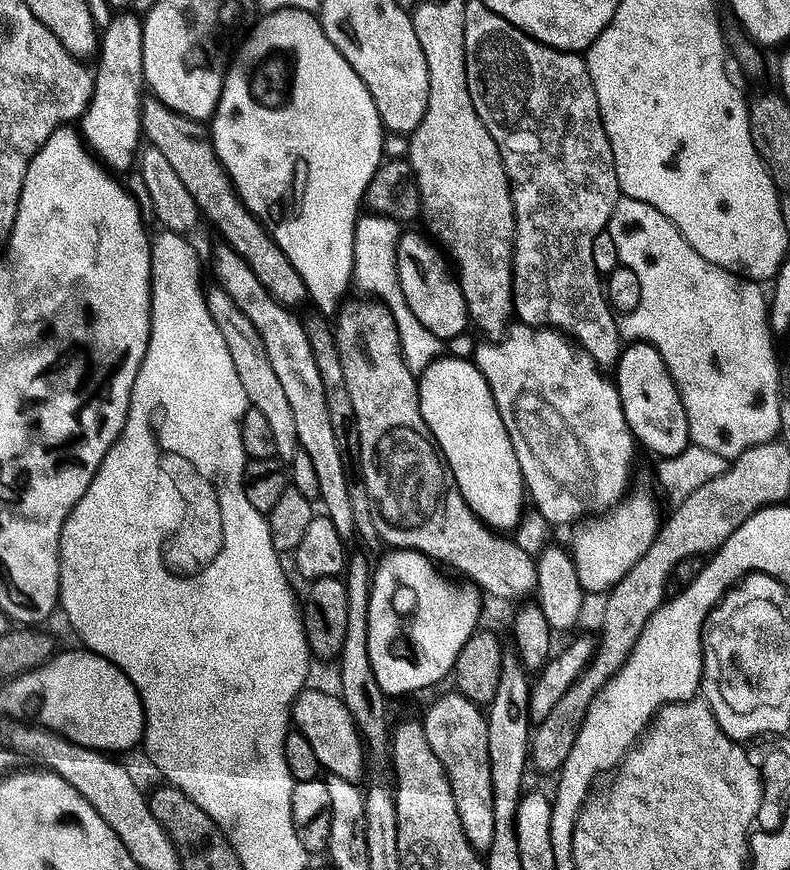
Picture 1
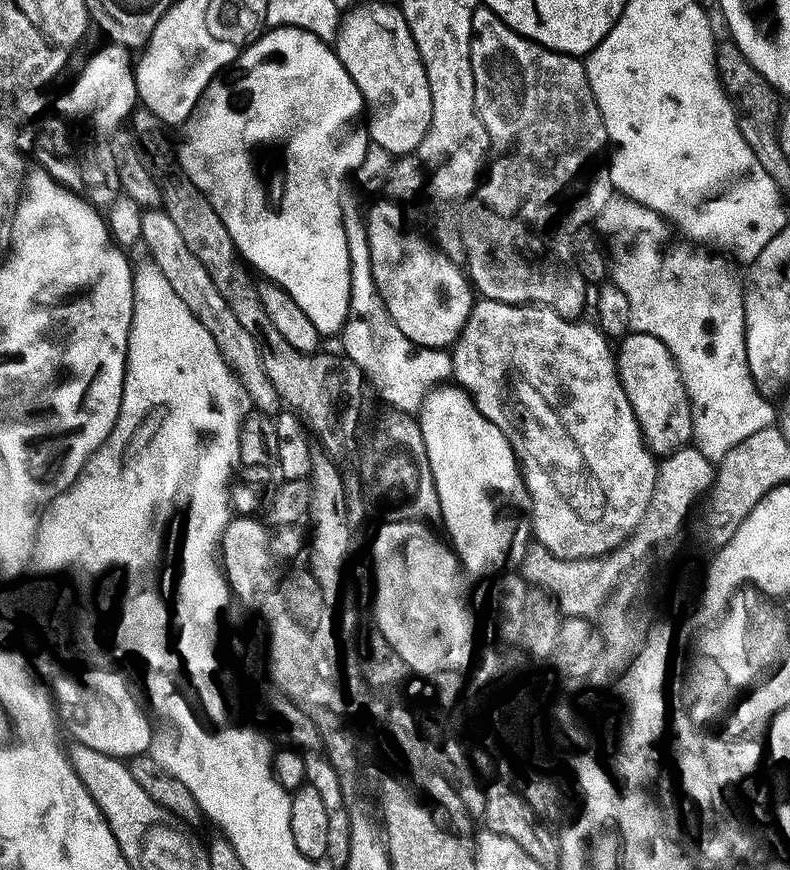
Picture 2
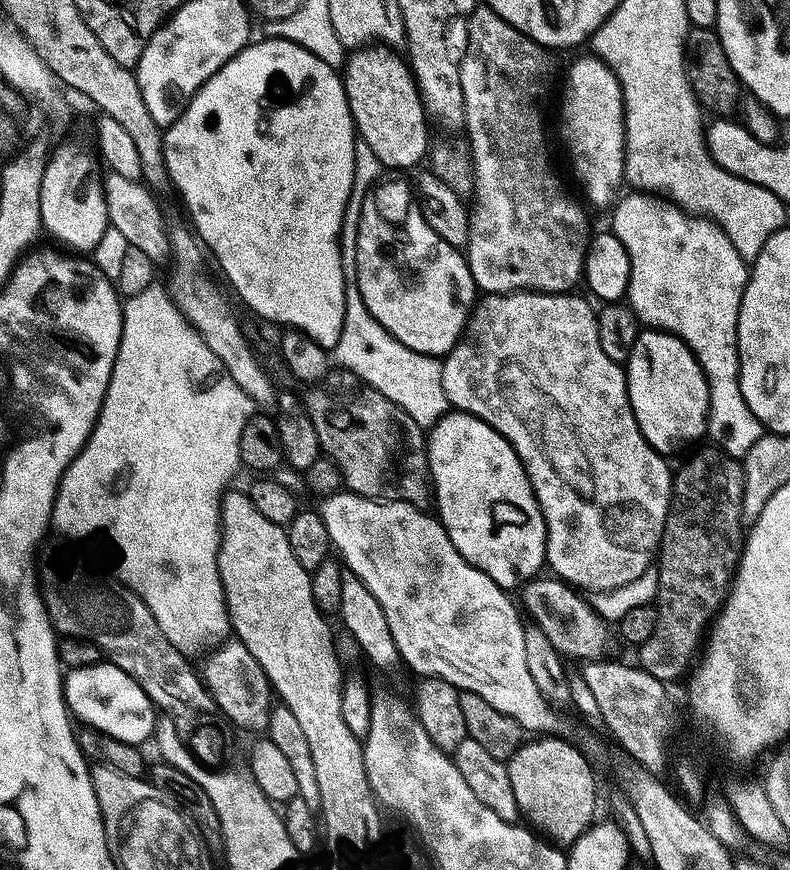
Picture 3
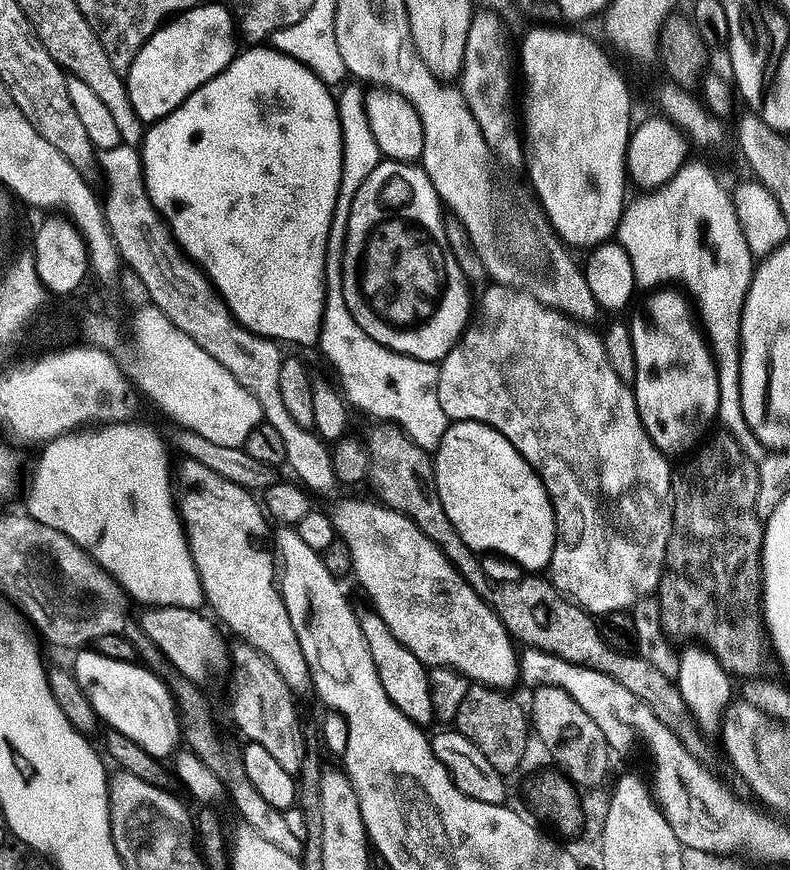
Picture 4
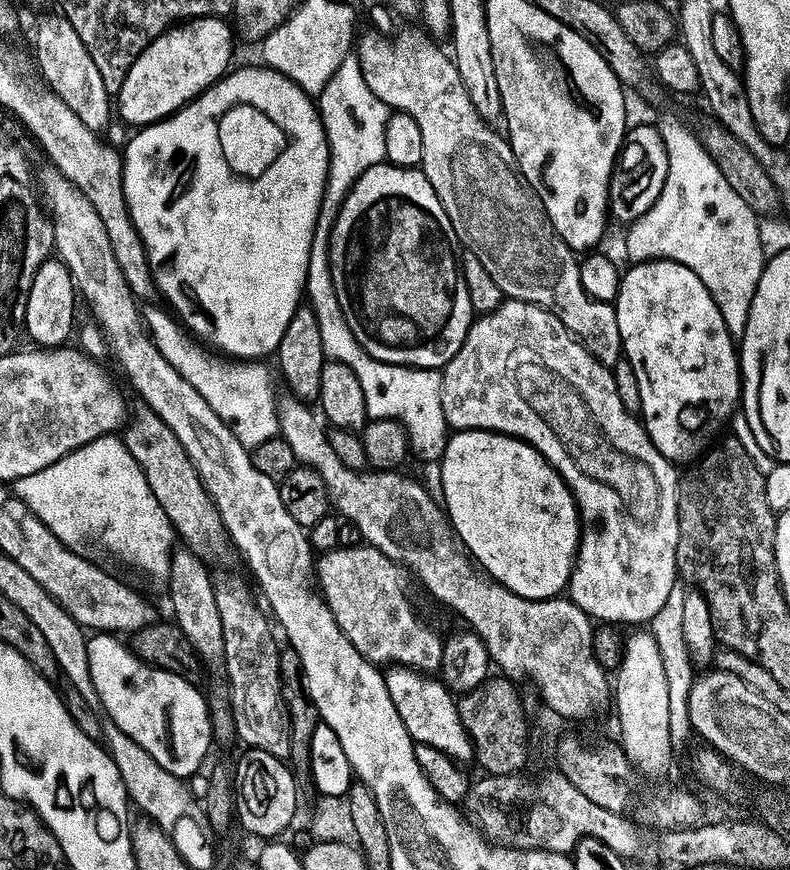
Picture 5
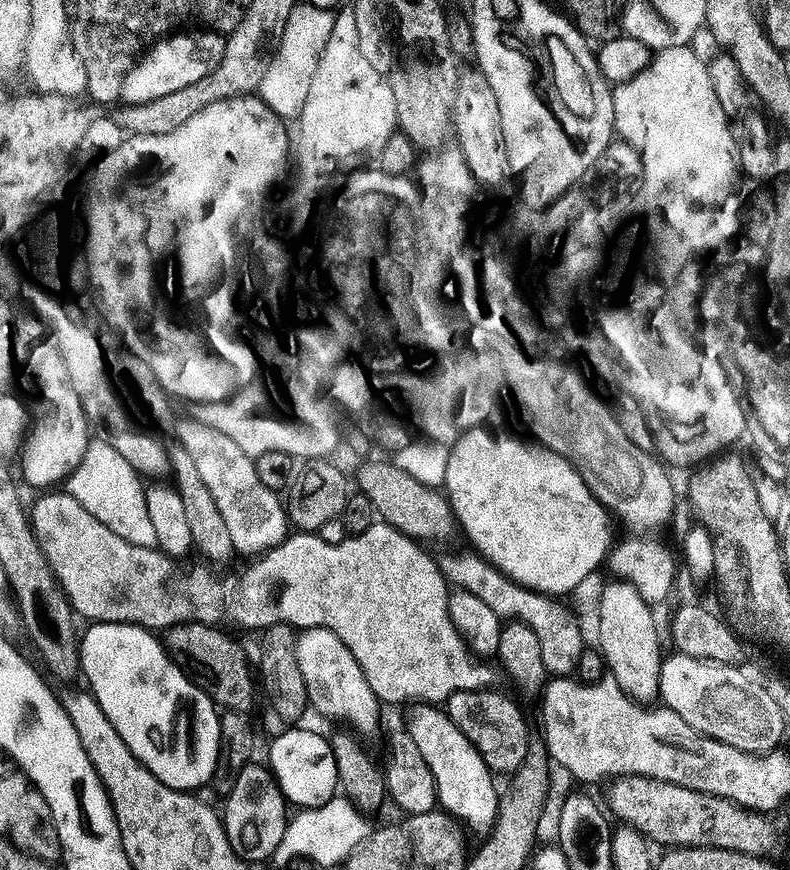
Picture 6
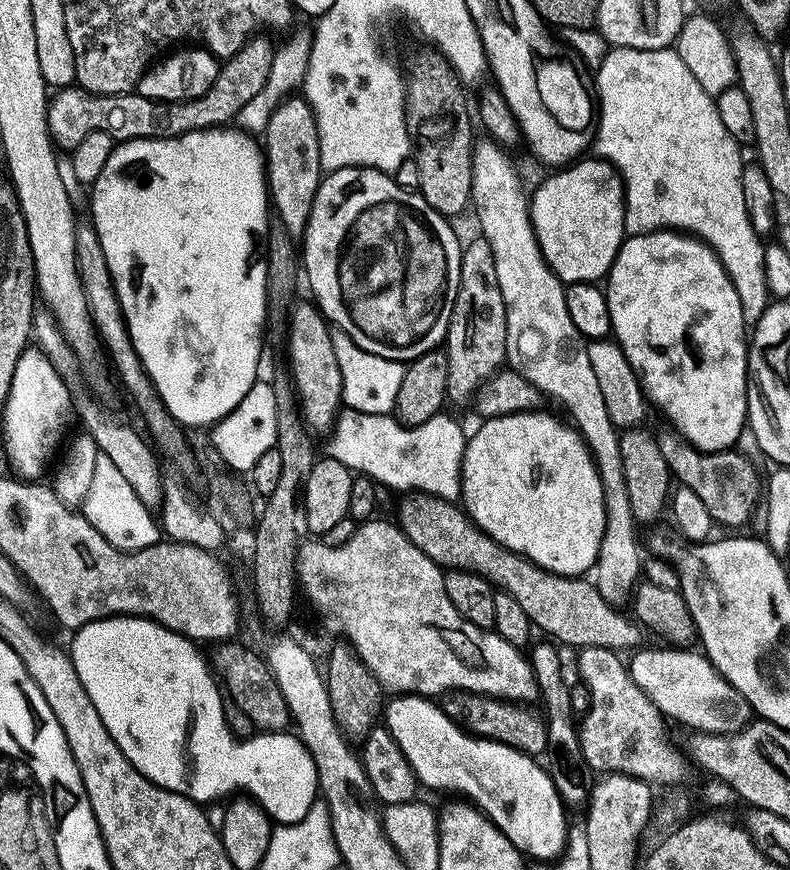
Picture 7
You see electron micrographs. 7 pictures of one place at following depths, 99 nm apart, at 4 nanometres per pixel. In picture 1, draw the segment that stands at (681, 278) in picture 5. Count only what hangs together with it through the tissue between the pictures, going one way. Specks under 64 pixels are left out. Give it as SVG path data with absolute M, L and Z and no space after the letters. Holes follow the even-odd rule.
M629 343L614 369L614 383L620 391L626 422L643 447L645 444L657 458L680 455L689 448L692 431L688 429L686 406L662 354L654 346Z

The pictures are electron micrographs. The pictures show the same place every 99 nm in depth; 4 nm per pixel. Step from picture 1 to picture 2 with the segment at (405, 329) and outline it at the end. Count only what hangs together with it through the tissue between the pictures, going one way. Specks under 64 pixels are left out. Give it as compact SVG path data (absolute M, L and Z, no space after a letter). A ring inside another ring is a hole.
M367 239L352 240L351 258L359 264L352 270L350 314L348 324L342 333L343 355L364 371L365 377L374 385L375 391L377 388L381 398L386 403L392 404L388 406L399 412L419 413L428 395L435 388L447 385L453 379L452 352L443 348L420 348L398 328L374 282L372 254Z

